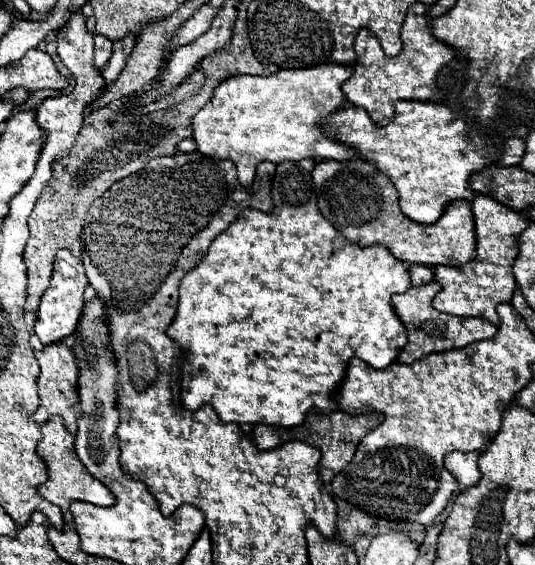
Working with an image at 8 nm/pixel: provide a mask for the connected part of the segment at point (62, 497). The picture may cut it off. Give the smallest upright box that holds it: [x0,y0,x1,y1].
[38,416,116,526]

